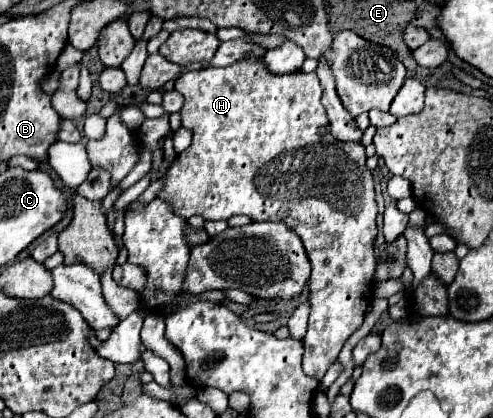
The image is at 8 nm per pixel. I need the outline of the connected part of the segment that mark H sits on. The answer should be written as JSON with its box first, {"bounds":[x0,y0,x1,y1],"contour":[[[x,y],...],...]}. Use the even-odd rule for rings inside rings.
{"bounds":[157,57,377,381],"contour":[[[251,57],[231,67],[189,71],[175,81],[175,89],[185,97],[179,113],[183,127],[193,133],[193,143],[177,155],[157,197],[167,201],[175,215],[185,219],[201,215],[203,219],[217,221],[247,215],[253,221],[281,221],[301,237],[313,267],[309,277],[309,329],[303,339],[303,371],[321,381],[345,341],[363,325],[371,303],[369,295],[373,293],[377,203],[363,145],[341,143],[331,137],[316,72],[273,75],[263,69],[261,59]]]}

